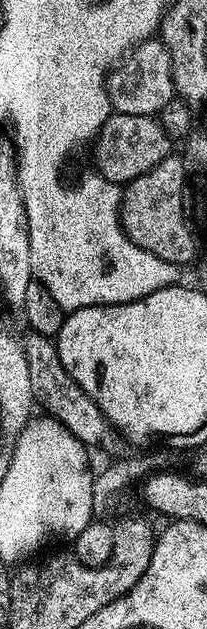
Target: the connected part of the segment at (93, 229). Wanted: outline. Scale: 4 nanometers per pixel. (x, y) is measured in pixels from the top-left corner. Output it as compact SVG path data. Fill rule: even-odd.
M99 175L83 178L79 182L84 188L80 195L80 201L84 199L84 205L80 203L80 213L84 211L84 223L80 219L80 225L74 229L74 233L68 239L68 245L64 245L64 255L58 255L58 265L50 265L43 270L42 280L44 285L58 299L58 303L66 311L85 309L91 305L121 305L127 301L137 301L154 291L166 288L167 285L177 284L177 266L172 265L166 259L146 251L134 244L120 227L118 212L122 203L121 186L115 185Z

